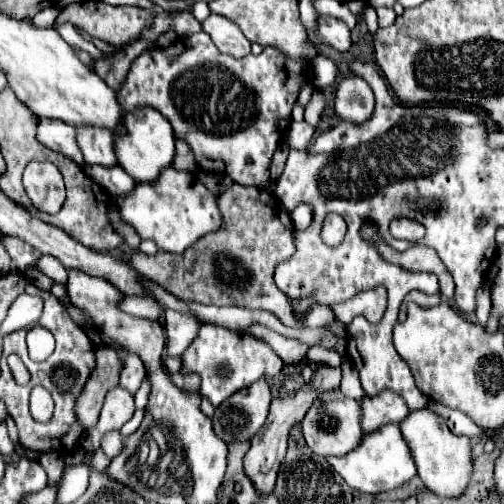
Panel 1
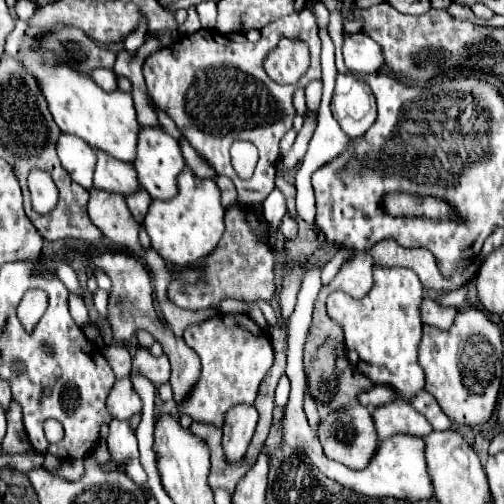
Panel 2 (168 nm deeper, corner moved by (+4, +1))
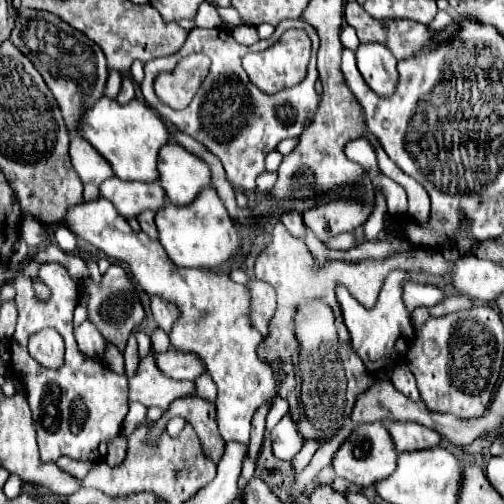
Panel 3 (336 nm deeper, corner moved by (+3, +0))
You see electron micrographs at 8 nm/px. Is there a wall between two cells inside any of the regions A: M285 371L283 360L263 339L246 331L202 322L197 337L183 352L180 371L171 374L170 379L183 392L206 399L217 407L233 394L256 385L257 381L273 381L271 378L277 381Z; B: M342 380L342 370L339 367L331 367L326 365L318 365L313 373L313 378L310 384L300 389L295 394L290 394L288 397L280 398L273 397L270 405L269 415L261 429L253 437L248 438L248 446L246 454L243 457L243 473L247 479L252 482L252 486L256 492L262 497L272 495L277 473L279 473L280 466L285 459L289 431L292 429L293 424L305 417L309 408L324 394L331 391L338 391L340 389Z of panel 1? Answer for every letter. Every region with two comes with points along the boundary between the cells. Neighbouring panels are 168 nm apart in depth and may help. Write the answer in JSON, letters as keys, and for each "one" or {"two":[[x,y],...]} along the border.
{"A":{"two":[[179,371],[185,374],[194,373],[200,379],[198,388],[192,393]]},"B":"one"}

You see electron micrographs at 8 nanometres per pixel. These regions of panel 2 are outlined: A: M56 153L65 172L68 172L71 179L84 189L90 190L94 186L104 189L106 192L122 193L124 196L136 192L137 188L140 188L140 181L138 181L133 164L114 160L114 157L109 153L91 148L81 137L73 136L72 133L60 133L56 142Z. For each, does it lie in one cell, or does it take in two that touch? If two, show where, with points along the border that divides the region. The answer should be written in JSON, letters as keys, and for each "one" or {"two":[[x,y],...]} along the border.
{"A":{"two":[[94,148],[95,161],[92,175],[92,183],[94,185]]}}

